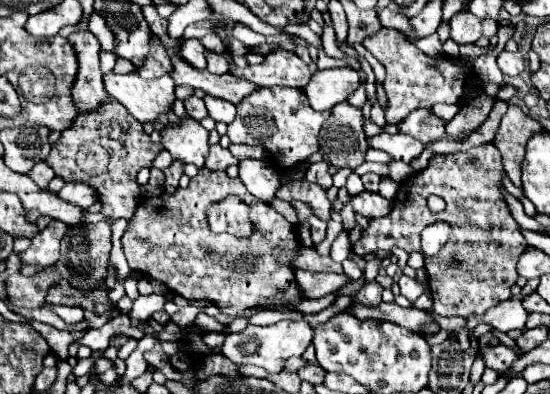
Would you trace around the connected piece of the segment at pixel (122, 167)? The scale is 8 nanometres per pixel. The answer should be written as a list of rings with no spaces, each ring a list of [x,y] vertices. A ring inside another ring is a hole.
[[[111,100],[111,104],[103,104],[99,112],[91,114],[79,114],[75,122],[61,132],[61,138],[51,146],[51,152],[47,156],[47,164],[53,168],[55,176],[63,178],[65,182],[85,182],[97,192],[97,200],[101,202],[101,214],[107,218],[131,218],[131,212],[135,210],[135,204],[141,200],[141,186],[137,186],[137,172],[141,168],[151,168],[155,156],[161,152],[161,144],[153,144],[149,140],[149,134],[143,132],[143,126],[119,104],[117,100]],[[85,142],[99,142],[101,146],[107,146],[111,150],[111,164],[107,174],[103,176],[87,176],[79,170],[75,164],[75,154],[81,144]]]

